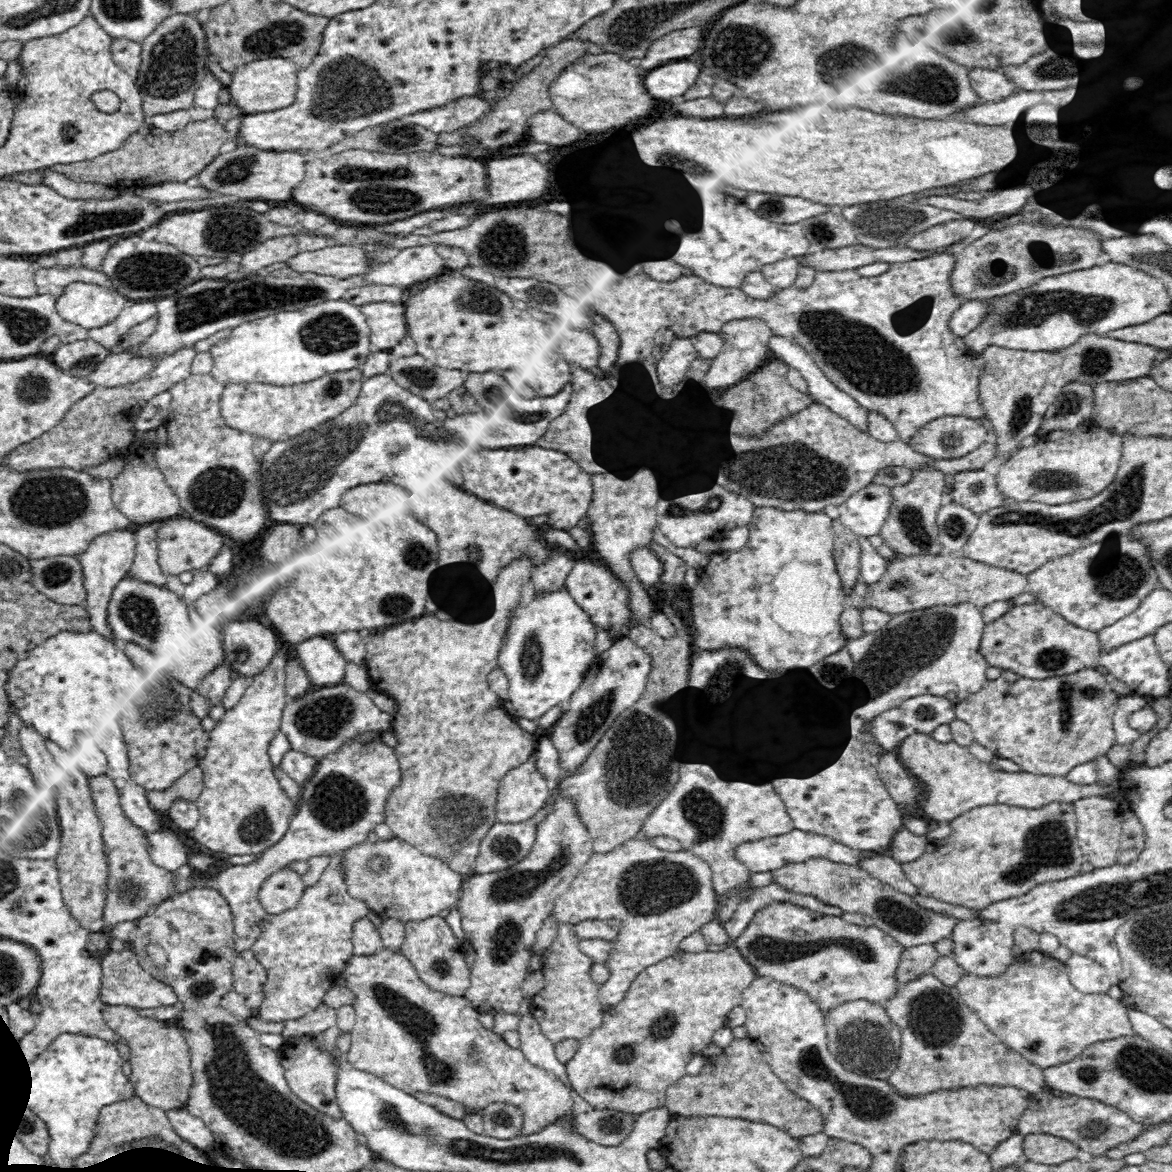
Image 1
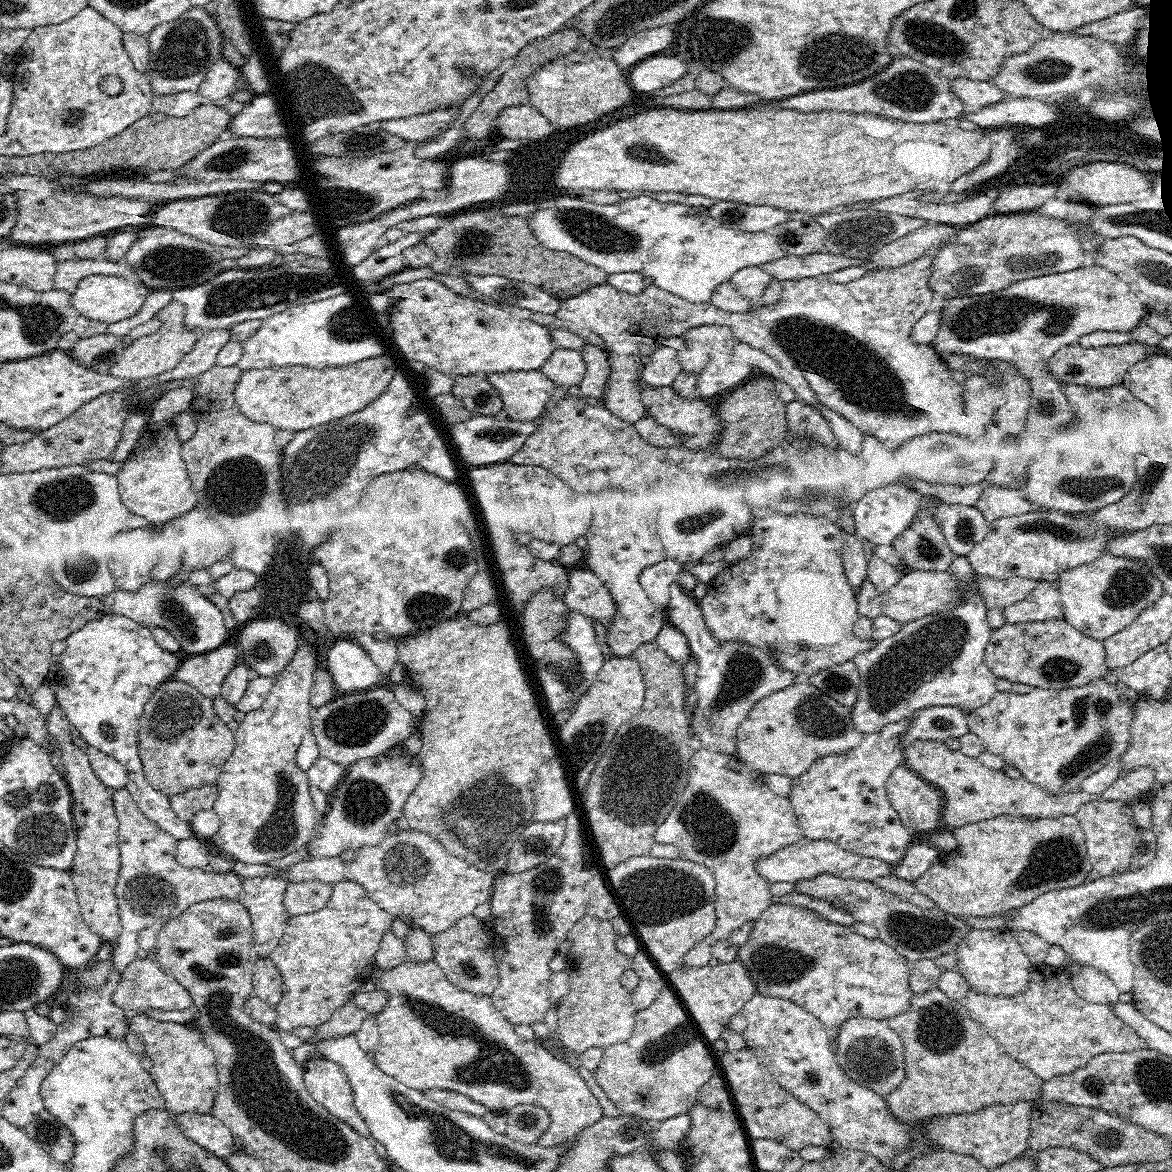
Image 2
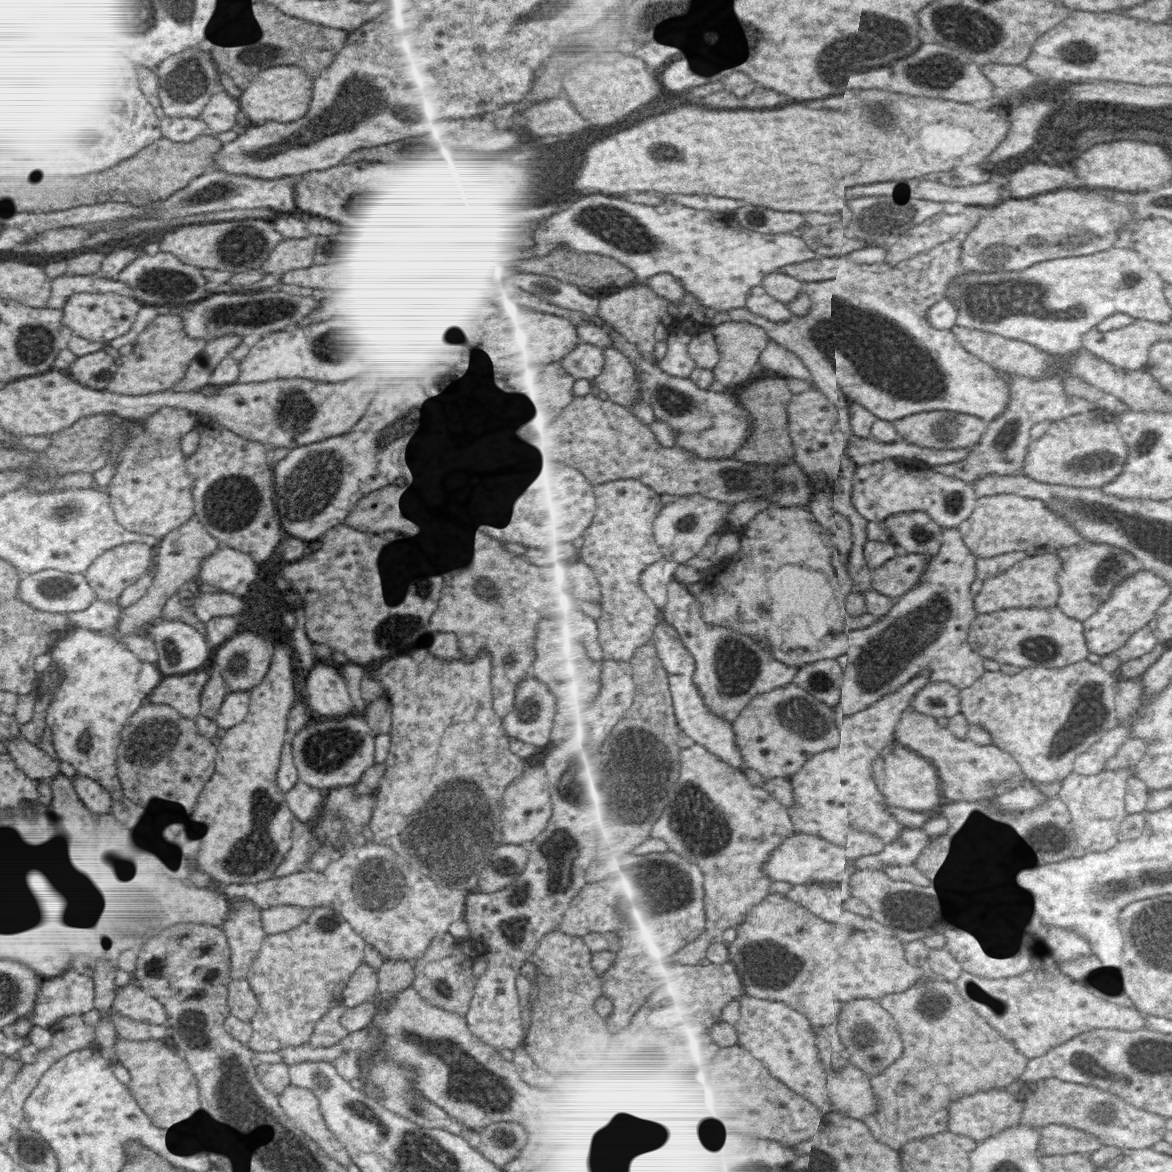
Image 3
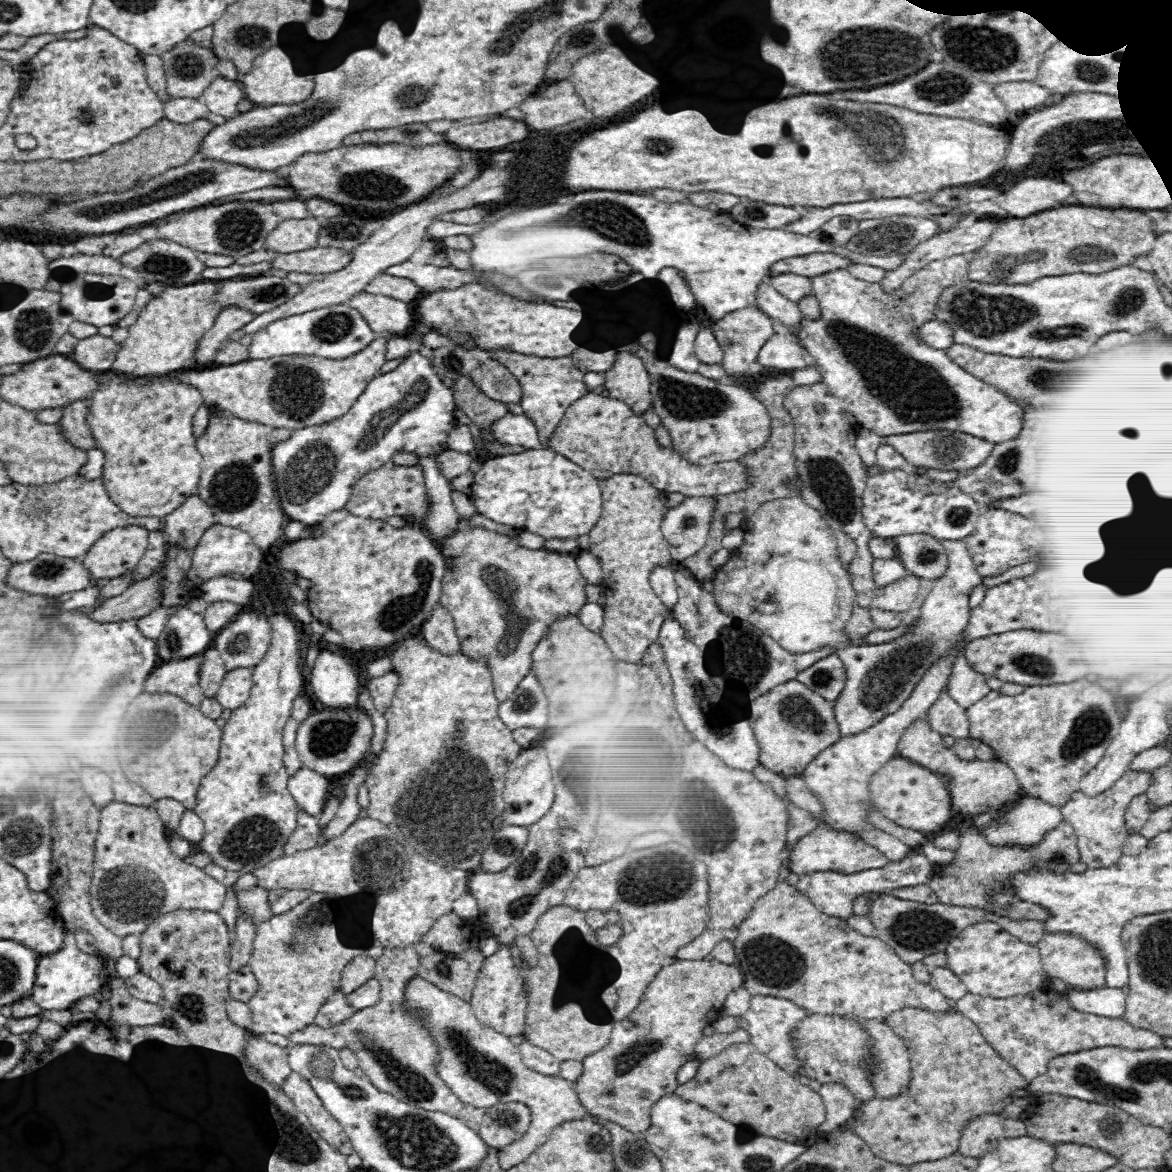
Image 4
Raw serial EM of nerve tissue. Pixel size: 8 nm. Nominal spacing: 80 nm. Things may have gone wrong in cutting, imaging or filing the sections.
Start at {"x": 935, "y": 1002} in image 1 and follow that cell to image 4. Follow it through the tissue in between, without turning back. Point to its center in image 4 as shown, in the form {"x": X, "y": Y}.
{"x": 957, "y": 1076}

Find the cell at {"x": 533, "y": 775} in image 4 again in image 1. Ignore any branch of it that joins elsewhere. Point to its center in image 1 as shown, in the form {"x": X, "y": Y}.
{"x": 524, "y": 793}

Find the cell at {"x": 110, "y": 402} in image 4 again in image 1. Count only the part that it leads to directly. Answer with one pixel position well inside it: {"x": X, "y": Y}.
{"x": 140, "y": 492}

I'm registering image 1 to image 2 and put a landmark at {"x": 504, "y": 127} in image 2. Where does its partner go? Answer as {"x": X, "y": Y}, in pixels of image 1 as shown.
{"x": 533, "y": 127}

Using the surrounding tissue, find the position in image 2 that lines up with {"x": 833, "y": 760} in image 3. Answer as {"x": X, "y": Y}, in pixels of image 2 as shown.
{"x": 847, "y": 760}

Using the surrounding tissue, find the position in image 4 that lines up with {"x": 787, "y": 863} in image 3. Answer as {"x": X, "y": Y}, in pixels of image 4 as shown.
{"x": 789, "y": 858}

